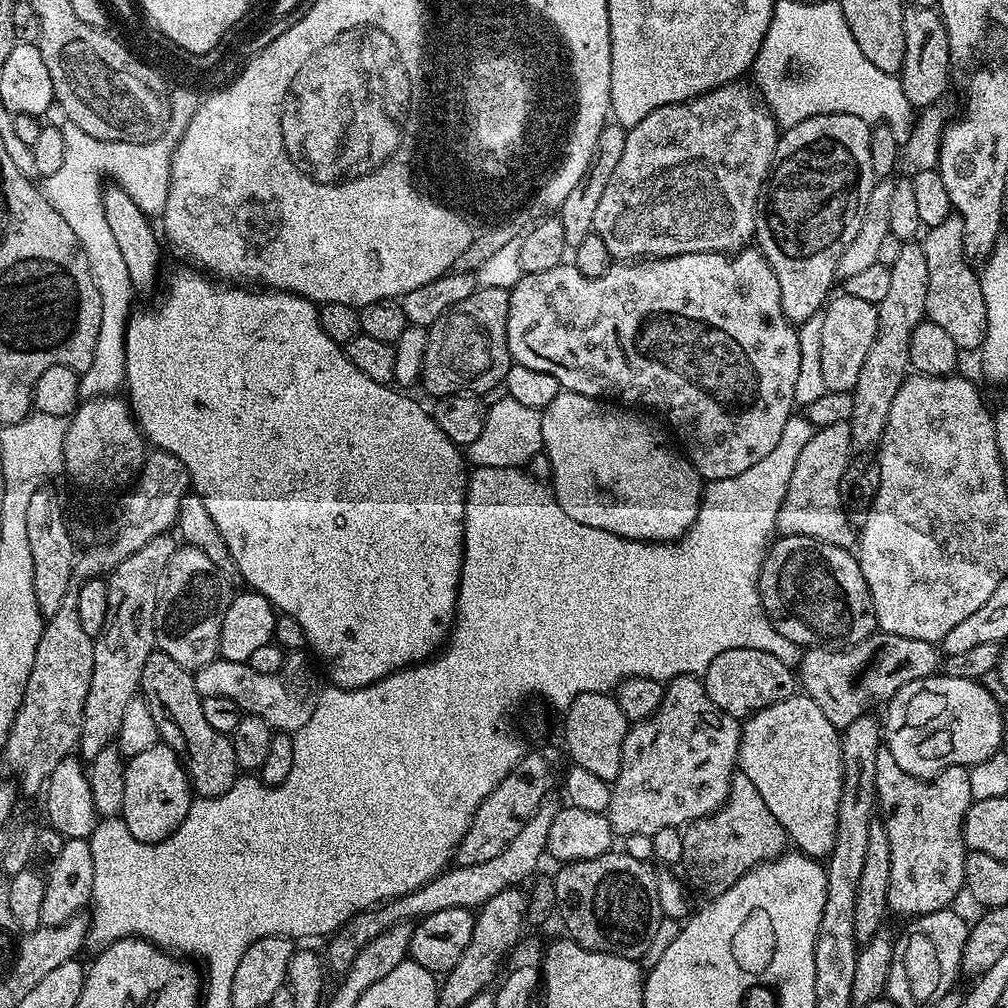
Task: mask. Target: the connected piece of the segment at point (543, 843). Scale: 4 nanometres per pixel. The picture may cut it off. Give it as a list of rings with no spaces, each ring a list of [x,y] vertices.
[[[552,802],[541,804],[538,811],[530,818],[530,822],[526,822],[526,826],[518,830],[514,842],[510,842],[510,846],[506,846],[506,850],[502,850],[498,858],[474,866],[449,867],[430,882],[423,884],[418,891],[381,903],[377,907],[358,912],[350,917],[327,941],[329,944],[326,960],[331,971],[333,968],[337,974],[347,972],[358,950],[362,950],[366,942],[378,938],[378,934],[382,934],[382,930],[390,926],[412,922],[422,916],[438,914],[438,910],[450,910],[451,908],[478,910],[486,902],[490,902],[494,894],[502,894],[502,890],[521,885],[521,881],[539,866],[540,859],[545,859],[550,838],[550,822],[554,822],[557,811],[557,805],[552,805]]]

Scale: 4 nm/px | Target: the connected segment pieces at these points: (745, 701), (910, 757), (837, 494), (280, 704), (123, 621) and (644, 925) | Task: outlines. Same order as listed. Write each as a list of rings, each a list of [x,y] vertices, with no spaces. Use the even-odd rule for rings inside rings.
[[[753,648],[726,650],[718,654],[702,674],[702,679],[710,702],[714,702],[718,710],[737,718],[752,716],[758,710],[766,710],[766,706],[788,700],[798,692],[798,676],[789,664],[778,662],[778,658],[766,650]]]
[[[927,676],[914,682],[906,682],[898,694],[887,701],[888,713],[882,716],[882,740],[894,754],[894,762],[906,770],[906,774],[921,778],[939,776],[945,768],[963,768],[990,759],[1002,748],[1002,718],[1005,713],[988,688],[976,680],[964,676]]]
[[[848,422],[815,429],[798,454],[790,486],[786,486],[786,498],[778,510],[776,531],[780,536],[815,536],[826,538],[834,546],[851,549],[858,540],[858,528],[848,515],[844,493],[844,475],[848,459],[852,457],[852,435]]]
[[[302,650],[289,653],[285,657],[283,667],[274,675],[258,673],[247,664],[247,661],[230,662],[220,656],[193,673],[195,689],[198,690],[201,699],[232,698],[241,711],[247,715],[262,717],[273,731],[294,734],[303,731],[320,693],[316,674],[310,667],[305,654],[307,653]]]
[[[168,534],[150,538],[142,550],[134,550],[106,577],[106,622],[94,640],[94,674],[90,678],[90,694],[86,694],[78,745],[79,755],[85,761],[98,758],[119,737],[125,727],[124,715],[140,692],[142,666],[146,666],[146,658],[156,648],[156,621],[162,604],[160,583],[165,583],[168,567],[178,550],[177,541],[172,538]]]
[[[613,850],[602,854],[598,858],[593,860],[573,860],[565,863],[564,868],[560,873],[554,876],[556,885],[556,909],[558,913],[558,919],[564,923],[564,928],[569,937],[575,940],[576,943],[580,944],[586,950],[594,950],[595,952],[601,952],[602,954],[618,954],[622,958],[630,958],[634,961],[639,961],[642,956],[646,954],[647,947],[650,946],[651,939],[654,934],[657,933],[658,924],[662,919],[662,913],[659,910],[658,904],[658,886],[656,885],[657,873],[652,870],[652,864],[647,860],[639,860],[638,858],[632,858],[630,854],[623,850]]]

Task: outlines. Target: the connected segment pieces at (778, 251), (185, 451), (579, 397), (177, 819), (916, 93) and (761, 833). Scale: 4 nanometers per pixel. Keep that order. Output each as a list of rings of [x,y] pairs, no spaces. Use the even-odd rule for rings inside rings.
[[[834,113],[818,114],[814,118],[806,118],[798,122],[793,128],[783,129],[779,133],[774,158],[772,159],[772,168],[768,172],[768,179],[764,181],[756,206],[756,231],[754,233],[755,243],[760,249],[760,253],[768,259],[770,266],[774,270],[774,278],[778,278],[778,290],[782,294],[782,310],[786,318],[793,324],[799,326],[804,320],[810,318],[815,311],[823,309],[830,293],[833,291],[832,283],[837,283],[836,267],[838,258],[842,258],[842,250],[854,242],[858,230],[862,226],[862,218],[866,210],[866,202],[872,193],[872,187],[876,184],[877,178],[874,174],[874,167],[871,166],[871,132],[870,125],[862,118],[854,117],[852,114]]]
[[[188,266],[180,267],[184,268],[178,269],[168,280],[168,293],[165,294],[164,301],[153,312],[133,311],[126,326],[126,370],[124,371],[124,384],[126,390],[128,388],[126,399],[145,441],[153,449],[174,454],[186,466],[191,491],[202,498],[202,502],[206,506],[206,514],[210,514],[210,518],[214,518],[214,526],[218,526],[218,531],[221,532],[222,538],[226,542],[226,550],[230,550],[230,558],[234,558],[234,566],[238,566],[241,581],[251,591],[267,598],[283,615],[294,618],[298,622],[298,626],[302,626],[308,639],[307,647],[313,648],[324,659],[324,664],[328,667],[329,674],[332,675],[331,683],[335,687],[365,688],[386,678],[392,672],[399,672],[402,668],[429,659],[447,641],[448,633],[452,631],[452,621],[456,619],[456,591],[460,589],[460,567],[464,561],[464,503],[468,493],[470,475],[469,469],[464,469],[466,460],[461,449],[454,442],[450,442],[450,438],[446,438],[446,434],[442,434],[438,422],[432,417],[432,413],[427,407],[423,408],[418,401],[411,400],[408,394],[395,387],[379,384],[366,378],[366,374],[362,374],[362,370],[358,370],[354,366],[354,362],[350,362],[347,351],[341,345],[335,344],[330,338],[330,334],[326,334],[326,330],[322,330],[317,305],[305,296],[295,296],[292,292],[275,290],[249,290],[244,286],[215,288],[211,284],[213,281],[207,275]]]
[[[562,390],[550,406],[542,409],[544,452],[552,464],[550,487],[562,510],[582,526],[594,526],[627,540],[671,542],[691,530],[704,498],[705,481],[687,455],[668,441],[669,433],[643,414],[648,415],[595,396]]]
[[[158,742],[150,750],[142,750],[142,754],[131,757],[124,765],[124,773],[126,791],[122,797],[120,816],[128,833],[143,844],[157,844],[170,838],[170,834],[182,826],[194,799],[177,749]]]
[[[908,6],[904,9],[904,33],[906,34],[906,50],[898,73],[902,90],[905,91],[906,98],[909,99],[913,109],[923,110],[933,107],[937,103],[936,99],[947,90],[948,75],[954,67],[946,26],[935,7]]]
[[[739,770],[732,773],[730,794],[723,806],[687,825],[683,833],[682,869],[688,875],[687,883],[692,888],[696,887],[704,898],[726,894],[726,890],[730,890],[730,886],[734,886],[734,882],[738,882],[738,878],[745,876],[751,868],[783,856],[789,843],[784,828],[778,818],[770,814],[754,782]]]

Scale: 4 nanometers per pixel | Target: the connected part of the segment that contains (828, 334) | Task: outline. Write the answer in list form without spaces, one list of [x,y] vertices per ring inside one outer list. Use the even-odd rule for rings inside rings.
[[[836,295],[827,301],[824,308],[822,375],[828,391],[851,392],[858,382],[858,374],[862,374],[862,362],[866,362],[866,354],[870,354],[870,342],[874,342],[874,334],[878,330],[877,305],[862,302],[862,298]]]

